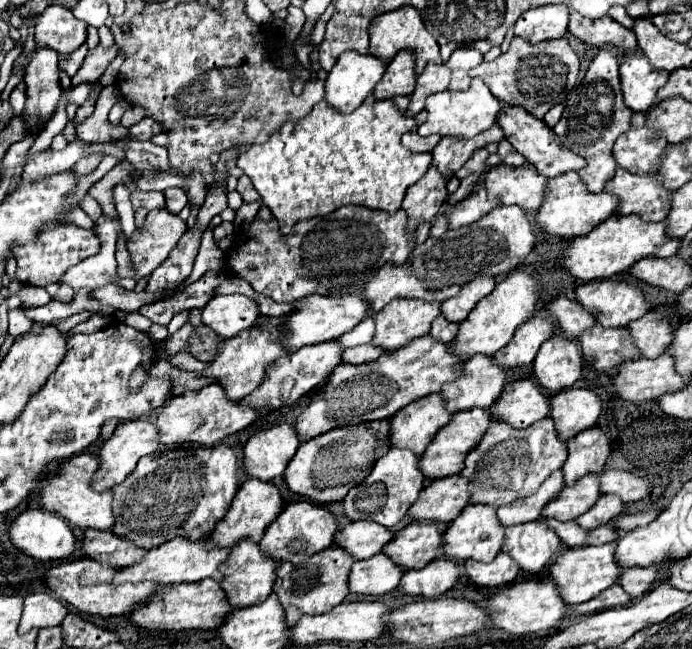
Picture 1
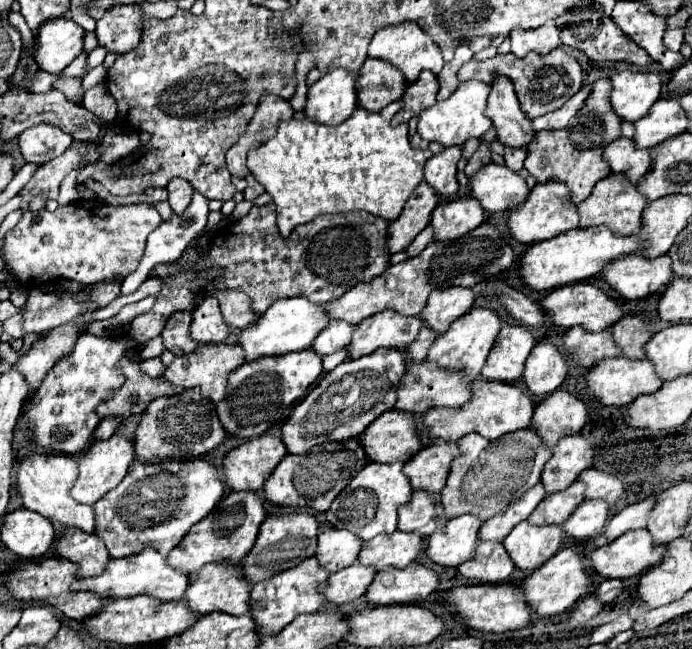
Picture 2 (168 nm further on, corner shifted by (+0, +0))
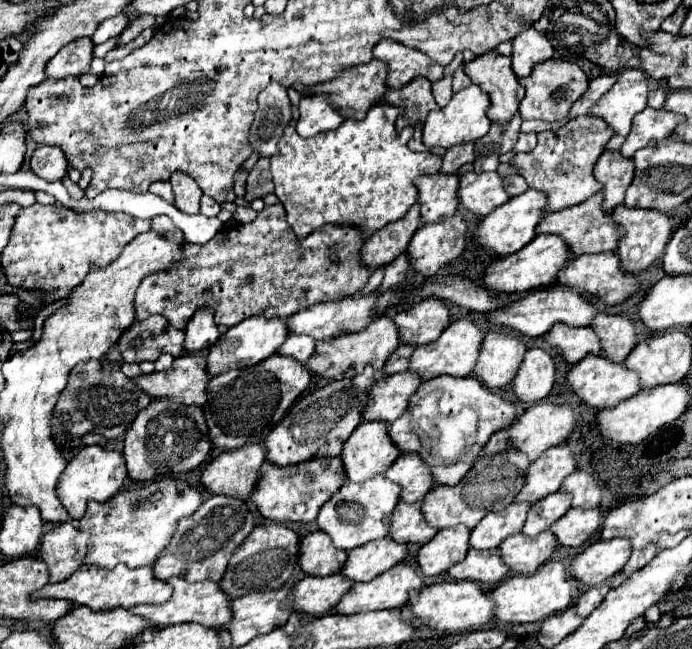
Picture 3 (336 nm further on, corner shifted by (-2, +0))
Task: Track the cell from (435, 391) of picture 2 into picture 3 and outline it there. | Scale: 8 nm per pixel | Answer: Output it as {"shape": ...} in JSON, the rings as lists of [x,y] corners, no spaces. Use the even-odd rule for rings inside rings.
{"shape":[[[409,369],[403,373],[395,373],[387,379],[377,381],[369,395],[371,395],[371,405],[363,413],[365,421],[395,421],[401,417],[409,405],[411,395],[417,393],[419,385],[423,379]]]}

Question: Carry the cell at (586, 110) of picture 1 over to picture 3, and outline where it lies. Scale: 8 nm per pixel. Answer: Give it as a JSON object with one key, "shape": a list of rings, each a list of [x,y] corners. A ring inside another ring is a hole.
{"shape":[[[585,115],[579,119],[571,119],[559,131],[537,133],[537,147],[529,153],[517,153],[511,159],[511,165],[521,171],[531,189],[545,191],[549,195],[549,203],[545,207],[547,213],[561,211],[587,201],[591,195],[603,189],[603,185],[599,185],[593,175],[593,167],[611,137],[613,131],[603,119]]]}

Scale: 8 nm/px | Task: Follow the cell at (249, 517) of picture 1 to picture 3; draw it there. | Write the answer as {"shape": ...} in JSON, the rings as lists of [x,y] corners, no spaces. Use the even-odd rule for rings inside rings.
{"shape":[[[225,495],[209,497],[191,517],[179,523],[171,543],[153,565],[155,577],[167,581],[169,577],[177,575],[185,577],[187,581],[203,581],[209,575],[209,579],[219,583],[225,575],[225,569],[235,549],[251,535],[253,529],[255,529],[255,517],[243,499]]]}

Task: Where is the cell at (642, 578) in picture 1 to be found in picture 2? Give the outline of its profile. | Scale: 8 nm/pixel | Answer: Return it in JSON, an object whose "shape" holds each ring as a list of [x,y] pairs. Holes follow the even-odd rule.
{"shape":[[[603,579],[595,589],[593,595],[599,599],[599,603],[611,603],[617,597],[621,597],[625,593],[625,581],[621,579]]]}

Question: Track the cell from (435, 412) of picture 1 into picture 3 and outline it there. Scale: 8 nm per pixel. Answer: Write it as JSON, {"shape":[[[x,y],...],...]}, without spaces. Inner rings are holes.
{"shape":[[[363,421],[343,445],[341,459],[351,481],[365,481],[385,473],[401,449],[391,441],[385,421]]]}

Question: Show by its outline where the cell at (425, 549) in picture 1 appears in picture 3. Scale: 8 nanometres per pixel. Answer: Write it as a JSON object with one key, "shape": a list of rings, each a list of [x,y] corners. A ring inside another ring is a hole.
{"shape":[[[391,537],[369,541],[359,549],[349,551],[349,559],[341,573],[351,581],[371,581],[407,557],[407,545]]]}

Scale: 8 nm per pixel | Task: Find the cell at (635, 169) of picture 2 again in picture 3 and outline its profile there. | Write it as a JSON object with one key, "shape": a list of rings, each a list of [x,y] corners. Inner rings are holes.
{"shape":[[[605,151],[595,165],[595,179],[603,183],[603,209],[611,211],[623,203],[625,191],[633,181],[633,157],[621,157],[619,151]]]}

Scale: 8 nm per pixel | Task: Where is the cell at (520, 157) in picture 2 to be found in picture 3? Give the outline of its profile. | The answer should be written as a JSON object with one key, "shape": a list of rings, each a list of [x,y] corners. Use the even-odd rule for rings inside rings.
{"shape":[[[521,133],[521,135],[519,135],[519,141],[517,141],[517,145],[513,147],[513,151],[515,151],[515,153],[531,151],[531,149],[535,147],[535,143],[537,143],[537,137],[535,137],[535,133]]]}

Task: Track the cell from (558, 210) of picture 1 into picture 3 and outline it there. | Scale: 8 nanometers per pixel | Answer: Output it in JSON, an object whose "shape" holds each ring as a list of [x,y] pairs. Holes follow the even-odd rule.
{"shape":[[[527,189],[525,193],[511,197],[505,205],[497,207],[495,213],[489,213],[487,217],[483,217],[483,221],[479,223],[479,229],[475,231],[477,243],[497,255],[511,255],[523,249],[527,243],[531,243],[531,239],[535,239],[537,225],[543,219],[545,205],[547,205],[547,193],[535,191],[535,189]]]}

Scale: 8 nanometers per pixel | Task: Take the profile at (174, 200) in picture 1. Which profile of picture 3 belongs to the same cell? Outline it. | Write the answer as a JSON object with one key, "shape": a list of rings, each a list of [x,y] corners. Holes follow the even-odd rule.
{"shape":[[[181,171],[173,173],[169,181],[171,181],[173,193],[175,193],[175,207],[189,215],[199,213],[199,199],[203,195],[201,187],[187,173],[181,173]]]}

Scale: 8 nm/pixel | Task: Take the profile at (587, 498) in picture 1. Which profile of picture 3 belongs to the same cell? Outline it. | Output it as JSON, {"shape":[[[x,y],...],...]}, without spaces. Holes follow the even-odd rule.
{"shape":[[[551,493],[549,497],[531,505],[527,521],[523,525],[525,535],[537,535],[547,531],[559,517],[563,517],[571,509],[571,493]]]}

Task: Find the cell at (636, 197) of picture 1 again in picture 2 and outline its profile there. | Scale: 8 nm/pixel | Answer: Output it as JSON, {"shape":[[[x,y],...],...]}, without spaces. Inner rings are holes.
{"shape":[[[609,175],[603,181],[599,181],[599,185],[591,191],[587,201],[577,205],[577,213],[581,217],[579,227],[587,229],[587,227],[597,227],[597,225],[609,225],[609,229],[617,237],[635,235],[641,229],[641,213],[645,205],[647,205],[645,197],[637,191],[635,183],[629,183],[627,177],[623,175]]]}

